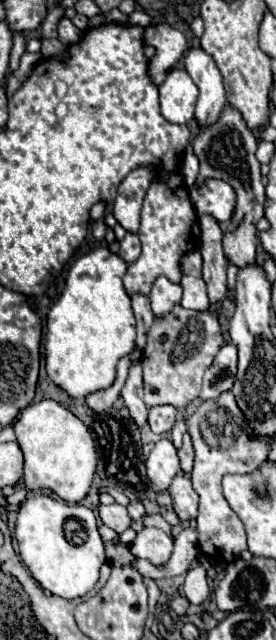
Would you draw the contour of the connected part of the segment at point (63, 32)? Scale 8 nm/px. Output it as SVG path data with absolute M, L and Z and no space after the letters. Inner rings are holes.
M62 18L62 20L60 20L58 34L60 34L60 42L64 42L66 46L70 46L70 44L74 44L74 42L80 42L82 36L84 36L84 32L78 30L68 18Z

